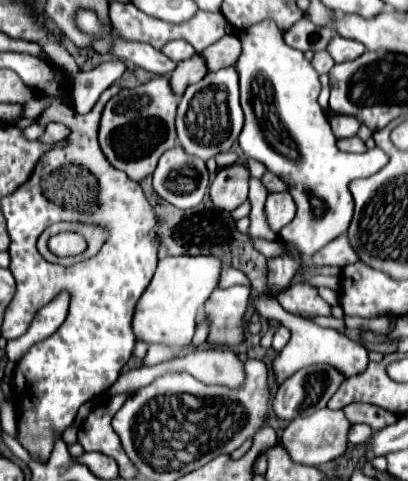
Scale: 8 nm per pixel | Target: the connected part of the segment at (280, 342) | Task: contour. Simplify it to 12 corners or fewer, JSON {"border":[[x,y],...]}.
{"border":[[284,326],[274,328],[274,340],[272,348],[280,352],[288,340],[291,333]]}

